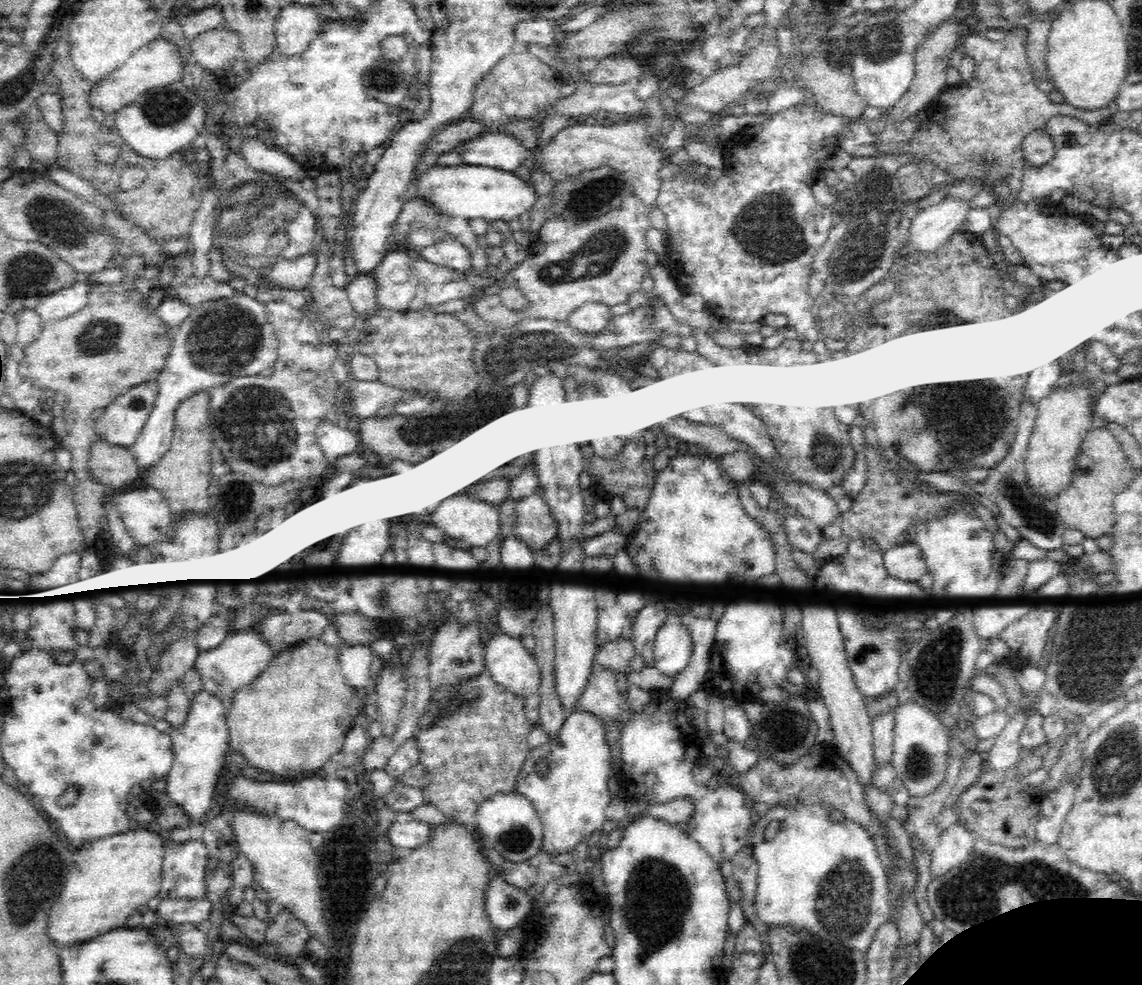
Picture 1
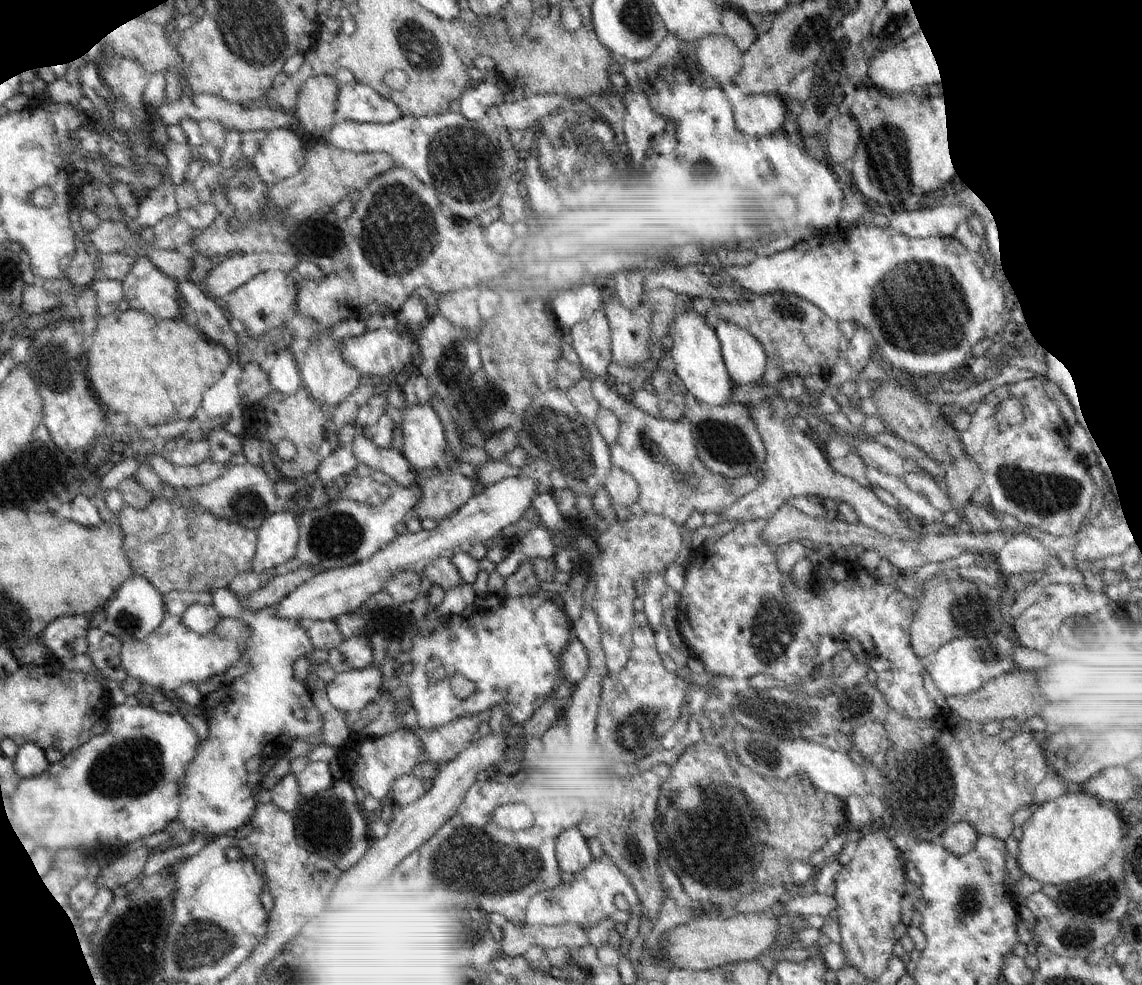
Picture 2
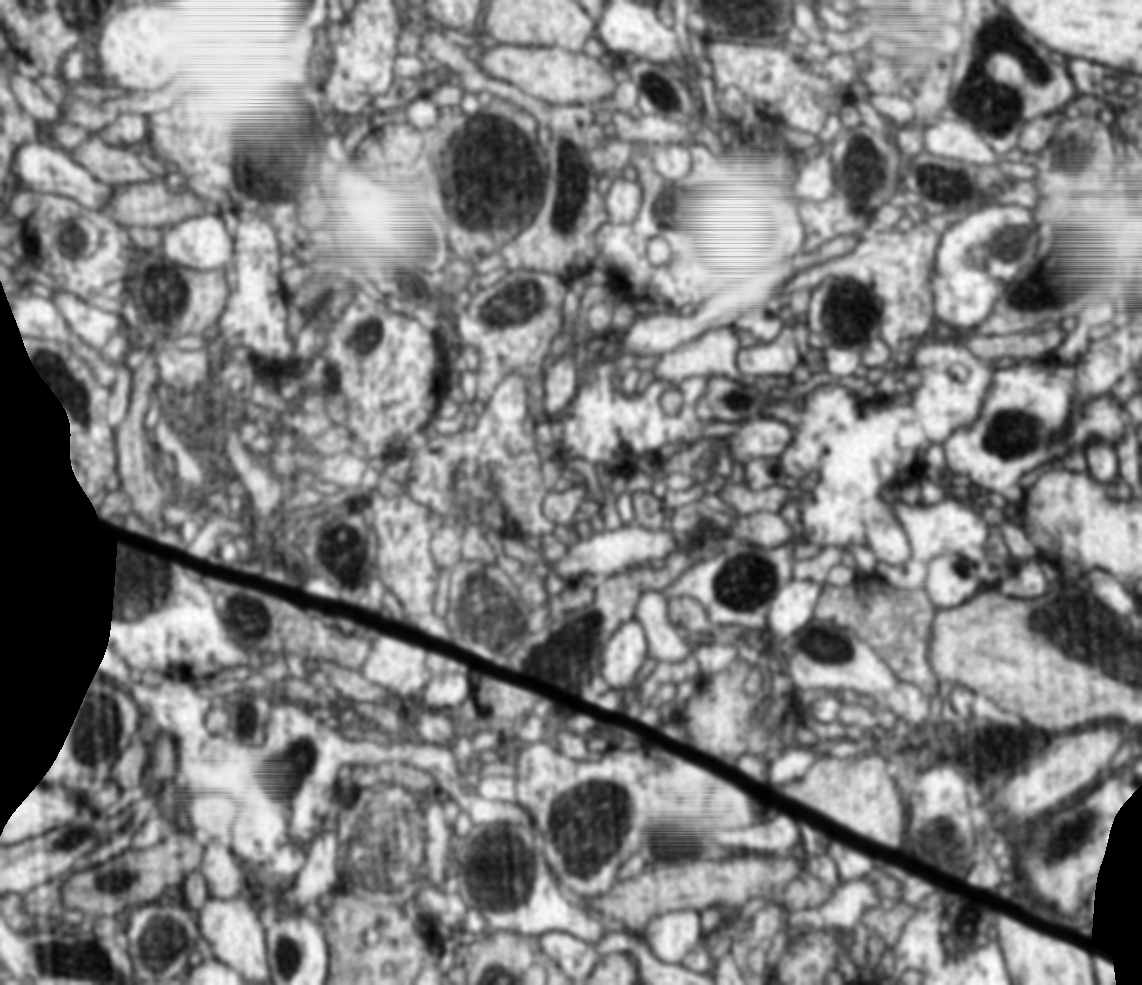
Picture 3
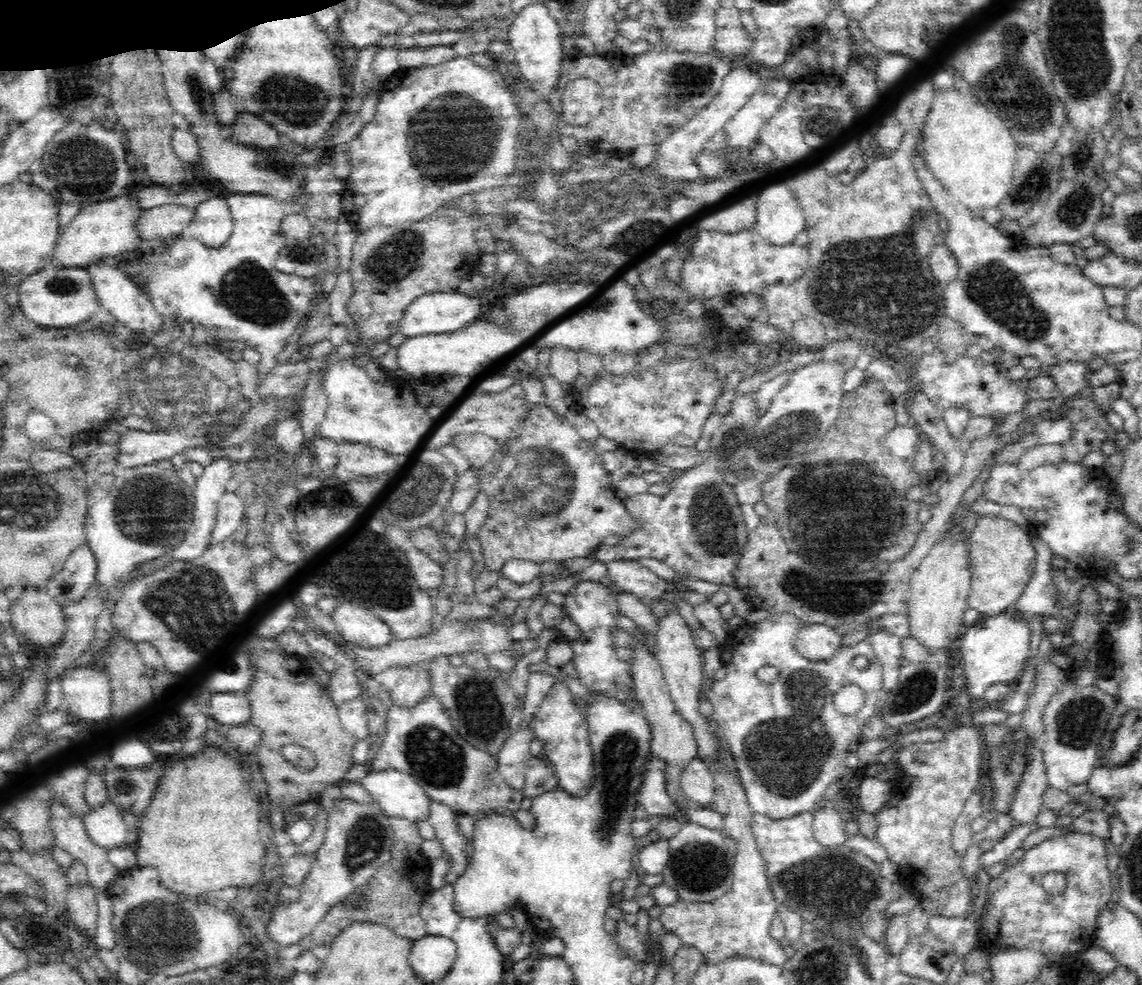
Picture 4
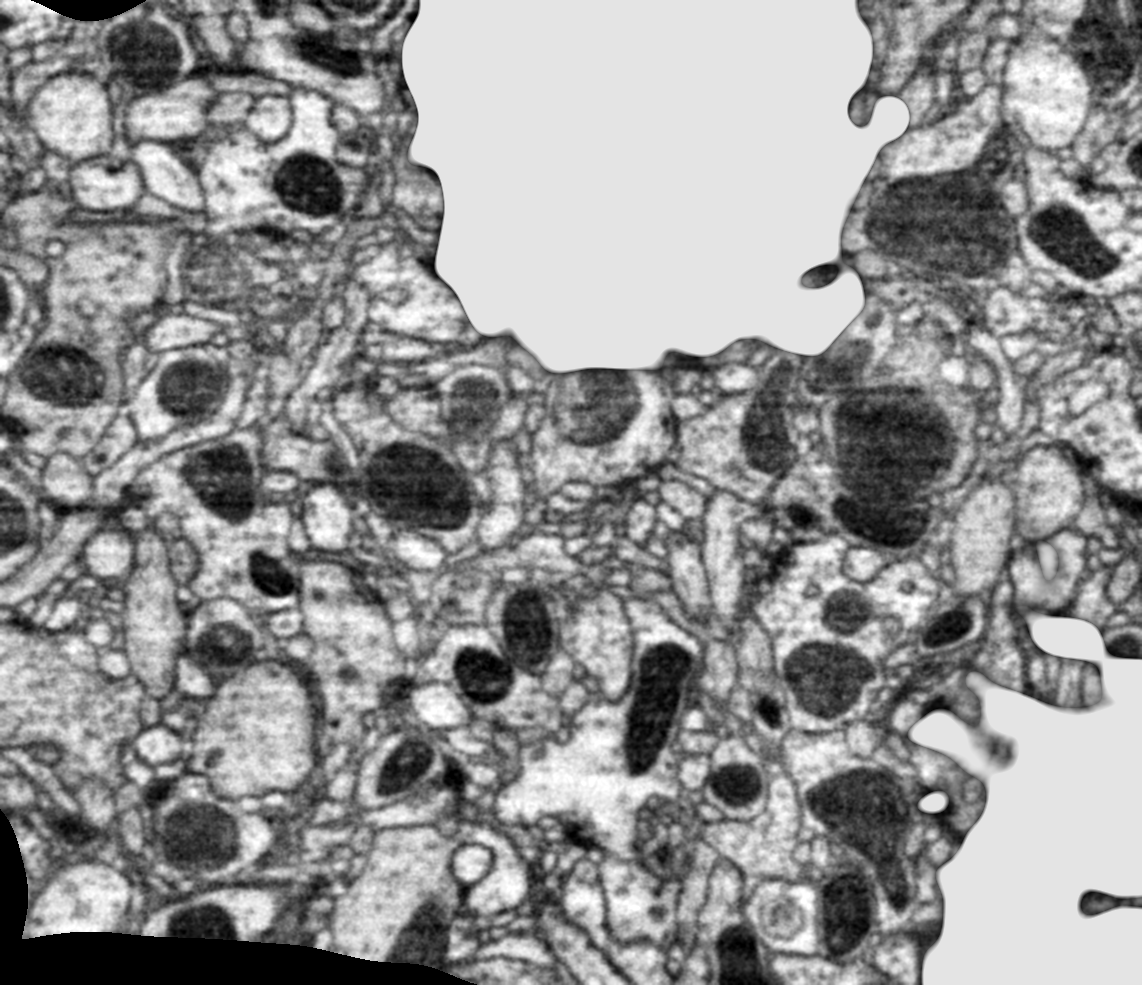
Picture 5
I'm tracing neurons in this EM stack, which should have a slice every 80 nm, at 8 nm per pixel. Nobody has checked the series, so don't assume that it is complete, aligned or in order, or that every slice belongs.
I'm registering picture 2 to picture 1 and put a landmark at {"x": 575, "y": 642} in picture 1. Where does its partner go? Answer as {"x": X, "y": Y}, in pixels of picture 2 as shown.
{"x": 316, "y": 600}

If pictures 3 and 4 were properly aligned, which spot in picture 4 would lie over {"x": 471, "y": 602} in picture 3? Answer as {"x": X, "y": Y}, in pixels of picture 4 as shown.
{"x": 426, "y": 476}

